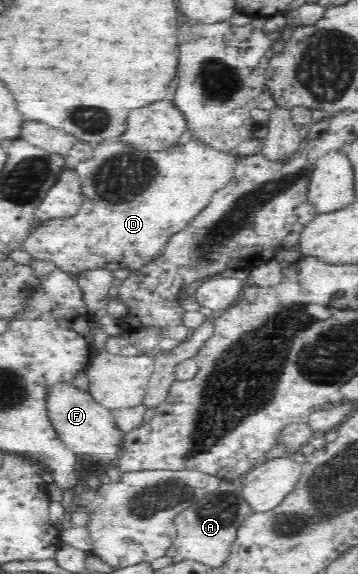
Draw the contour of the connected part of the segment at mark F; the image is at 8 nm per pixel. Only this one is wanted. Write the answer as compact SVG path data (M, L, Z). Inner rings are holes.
M57 382L47 388L45 410L50 425L65 448L79 457L89 454L103 458L107 464L116 462L127 434L117 430L109 409L95 401L88 391L73 386L71 382Z

